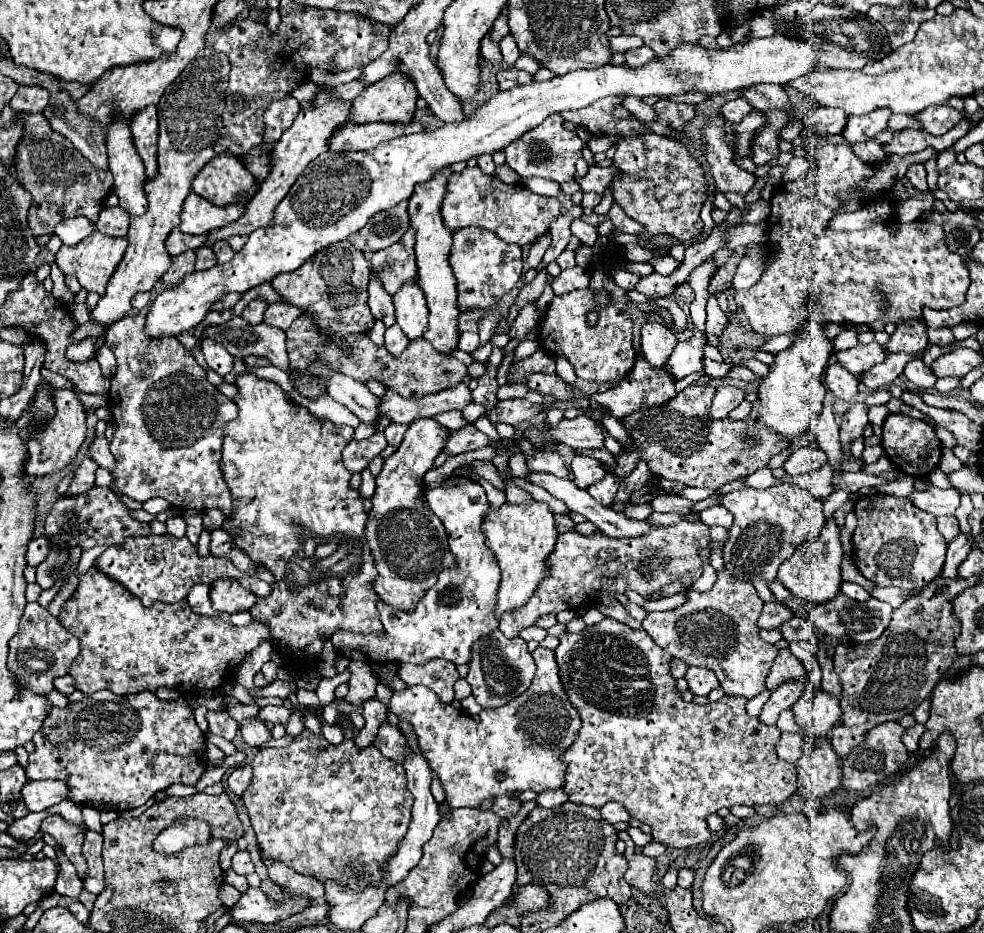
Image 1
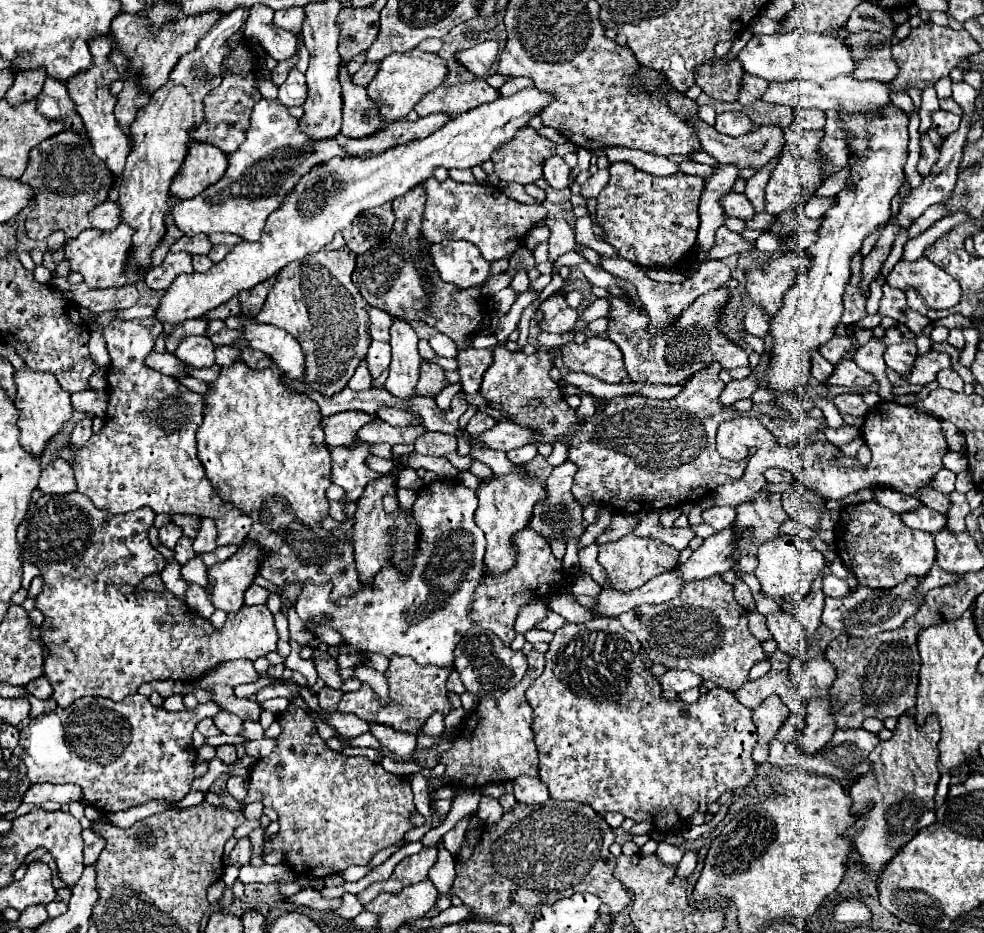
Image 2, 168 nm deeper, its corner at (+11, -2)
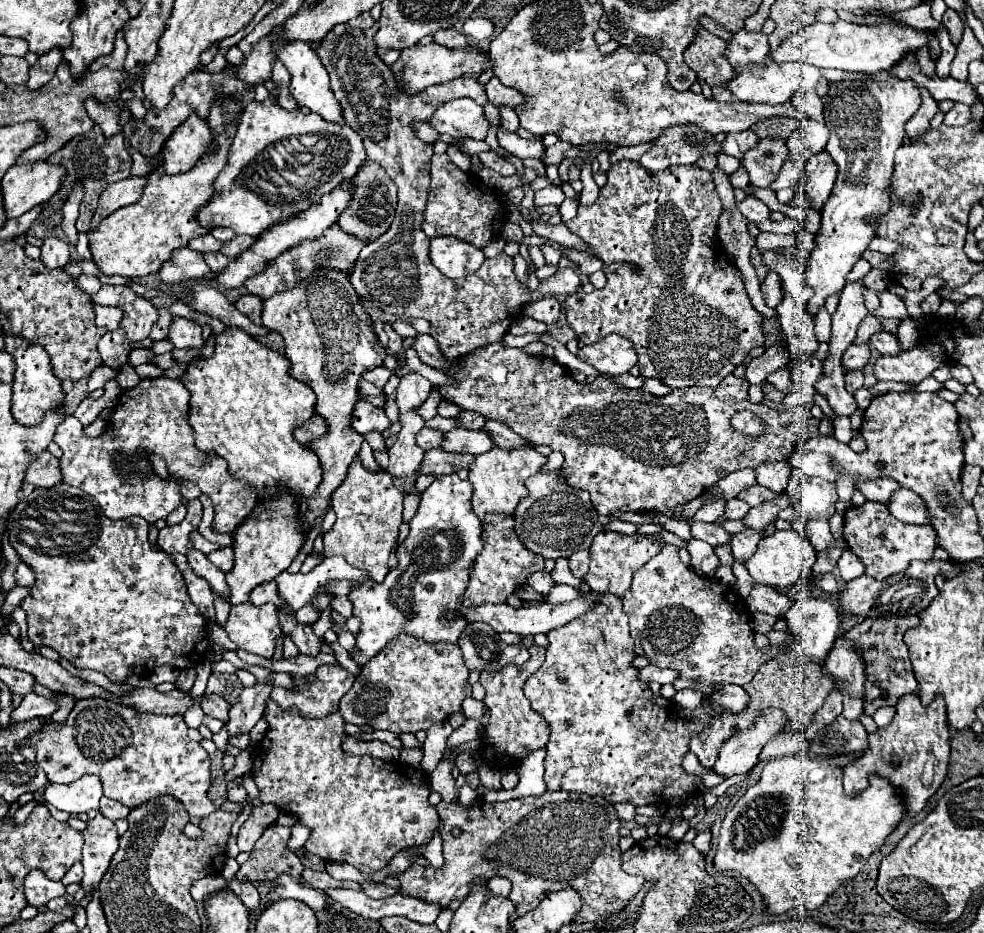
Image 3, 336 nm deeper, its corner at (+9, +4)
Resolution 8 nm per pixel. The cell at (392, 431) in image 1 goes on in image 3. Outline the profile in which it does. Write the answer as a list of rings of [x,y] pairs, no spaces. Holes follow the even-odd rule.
[[[358,400],[356,406],[354,406],[350,424],[356,432],[366,434],[366,432],[372,432],[372,430],[384,432],[390,426],[390,420],[388,420],[388,416],[384,414],[382,408],[376,408],[366,400]]]

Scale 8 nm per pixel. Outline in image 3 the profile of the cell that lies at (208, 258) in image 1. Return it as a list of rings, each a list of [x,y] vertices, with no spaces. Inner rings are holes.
[[[208,252],[208,254],[204,254],[204,258],[206,258],[206,264],[212,268],[214,274],[220,274],[232,260],[236,260],[236,258],[224,256],[222,252]]]

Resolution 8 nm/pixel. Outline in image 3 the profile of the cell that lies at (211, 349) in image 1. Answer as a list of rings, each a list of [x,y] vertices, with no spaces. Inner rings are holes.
[[[172,316],[172,324],[168,328],[166,340],[174,344],[174,348],[202,348],[204,338],[202,338],[202,328],[186,318]]]

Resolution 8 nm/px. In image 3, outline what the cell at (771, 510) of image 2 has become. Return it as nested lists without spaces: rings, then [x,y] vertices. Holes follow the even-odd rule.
[[[754,484],[754,486],[746,488],[744,492],[740,492],[738,498],[744,500],[744,502],[748,502],[748,504],[760,504],[760,502],[766,502],[766,500],[770,500],[770,498],[776,498],[776,492],[766,490],[766,488],[760,486],[760,484]]]

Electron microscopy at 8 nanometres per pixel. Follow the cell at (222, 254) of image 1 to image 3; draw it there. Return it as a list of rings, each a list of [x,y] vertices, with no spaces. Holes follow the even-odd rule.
[[[234,236],[232,240],[228,240],[228,242],[224,242],[224,246],[222,246],[222,254],[226,254],[226,256],[240,256],[242,252],[246,252],[252,244],[256,242],[256,238],[252,238],[252,236]]]

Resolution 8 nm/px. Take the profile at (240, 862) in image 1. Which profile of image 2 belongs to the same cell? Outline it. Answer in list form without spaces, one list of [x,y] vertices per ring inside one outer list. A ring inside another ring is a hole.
[[[242,838],[238,840],[238,844],[234,846],[234,850],[230,852],[230,862],[236,864],[236,866],[246,866],[248,860],[250,860],[250,842],[248,838]]]

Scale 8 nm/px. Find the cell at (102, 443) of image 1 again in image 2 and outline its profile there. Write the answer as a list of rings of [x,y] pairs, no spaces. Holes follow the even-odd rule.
[[[86,418],[86,420],[76,424],[76,428],[72,432],[72,446],[74,448],[84,448],[84,444],[88,444],[90,438],[92,438],[92,420]]]

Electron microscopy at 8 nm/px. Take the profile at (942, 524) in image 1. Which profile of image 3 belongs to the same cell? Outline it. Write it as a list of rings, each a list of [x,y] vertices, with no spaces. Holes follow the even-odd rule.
[[[898,488],[886,502],[890,514],[906,524],[928,524],[926,504],[908,488]]]

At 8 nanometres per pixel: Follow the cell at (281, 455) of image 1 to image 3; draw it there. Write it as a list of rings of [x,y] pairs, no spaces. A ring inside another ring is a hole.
[[[226,328],[214,338],[212,358],[190,364],[182,376],[182,384],[190,390],[188,422],[194,428],[194,444],[202,452],[216,452],[228,462],[234,478],[252,484],[258,492],[272,494],[276,484],[284,484],[300,498],[302,516],[304,500],[322,480],[322,468],[312,450],[294,442],[292,432],[314,414],[316,394],[310,386],[290,378],[286,356],[266,350],[244,330]]]

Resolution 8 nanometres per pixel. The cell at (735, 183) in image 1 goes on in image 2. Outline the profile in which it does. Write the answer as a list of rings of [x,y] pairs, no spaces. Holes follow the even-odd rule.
[[[730,190],[728,194],[724,194],[720,198],[720,206],[724,208],[724,212],[728,216],[734,216],[734,218],[740,218],[740,220],[748,220],[748,218],[754,216],[754,208],[748,202],[748,198],[744,194],[734,192],[734,190]]]

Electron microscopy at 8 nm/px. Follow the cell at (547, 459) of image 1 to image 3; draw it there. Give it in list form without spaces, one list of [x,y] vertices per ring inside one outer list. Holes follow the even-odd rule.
[[[486,420],[482,430],[490,436],[490,440],[498,446],[498,448],[506,448],[506,450],[512,450],[512,448],[518,448],[518,446],[524,446],[528,444],[522,436],[514,434],[506,424],[498,422],[498,420]]]

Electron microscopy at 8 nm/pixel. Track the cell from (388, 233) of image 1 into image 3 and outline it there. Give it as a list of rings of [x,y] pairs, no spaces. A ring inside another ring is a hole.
[[[362,162],[358,168],[358,174],[354,176],[354,196],[348,202],[348,208],[338,218],[342,230],[358,238],[368,238],[368,240],[380,238],[394,220],[396,192],[398,192],[396,184],[378,162]]]

